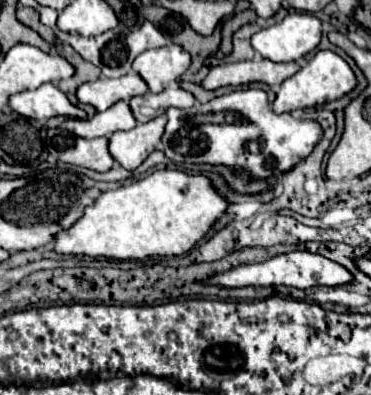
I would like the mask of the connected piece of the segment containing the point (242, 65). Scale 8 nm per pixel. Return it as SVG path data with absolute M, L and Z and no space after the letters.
M252 59L238 63L220 63L210 69L202 81L204 89L218 89L222 85L248 85L266 83L280 85L284 79L300 71L298 63L274 63L268 59Z

